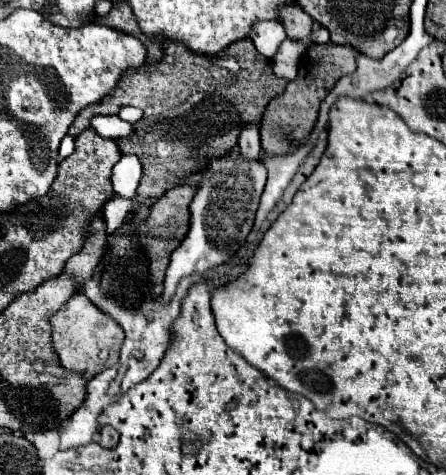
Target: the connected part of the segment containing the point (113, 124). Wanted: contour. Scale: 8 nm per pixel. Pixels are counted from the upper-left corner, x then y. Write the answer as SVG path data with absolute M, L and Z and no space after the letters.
M94 116L90 120L90 126L102 136L102 138L122 138L132 132L132 124L120 120L118 116Z

